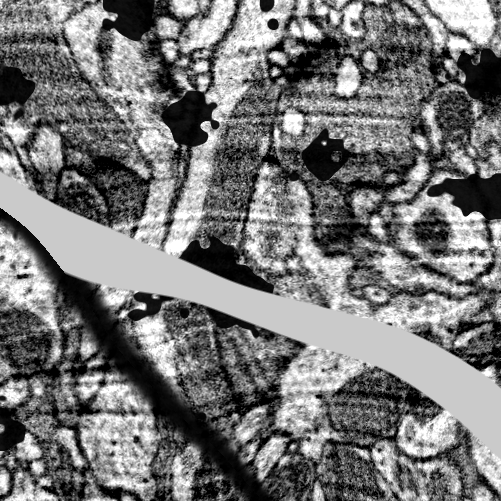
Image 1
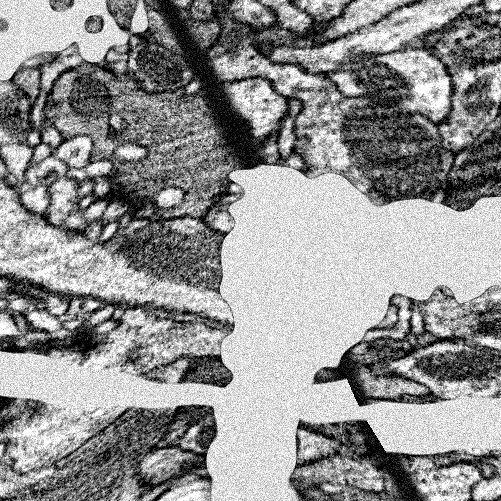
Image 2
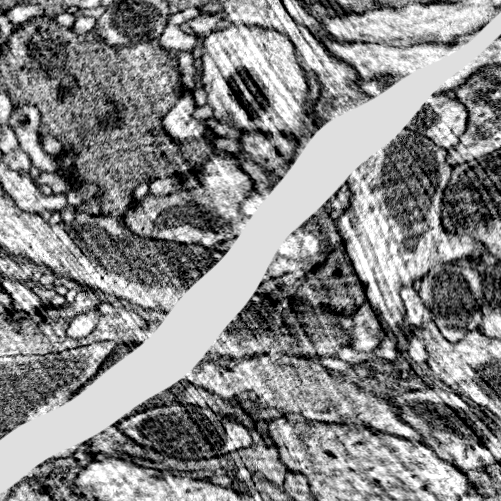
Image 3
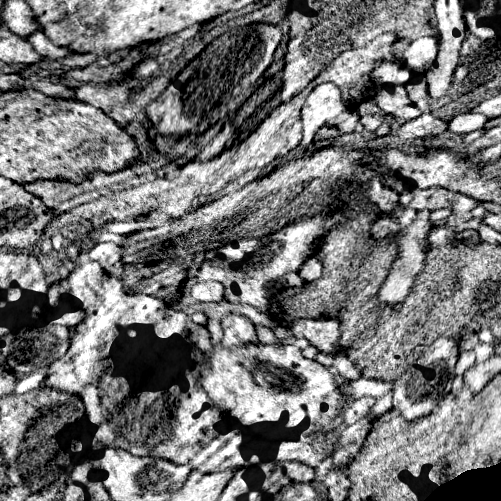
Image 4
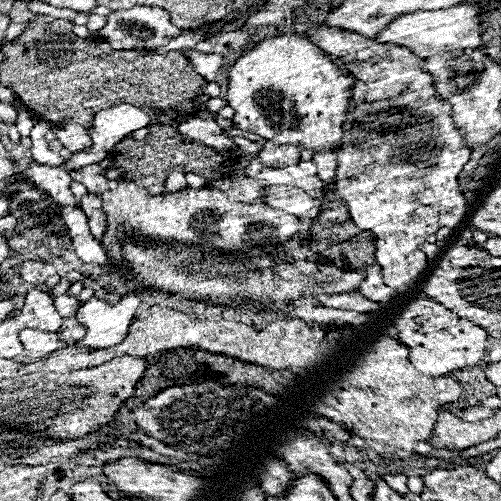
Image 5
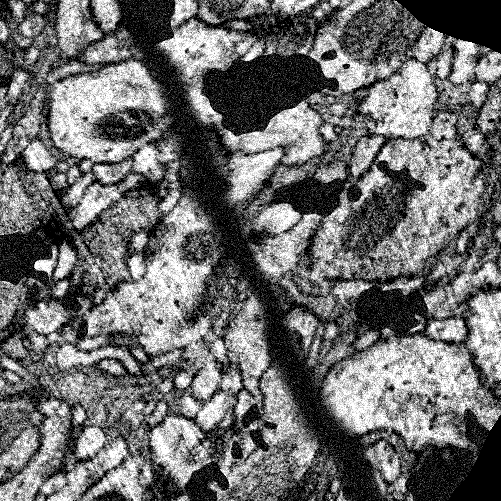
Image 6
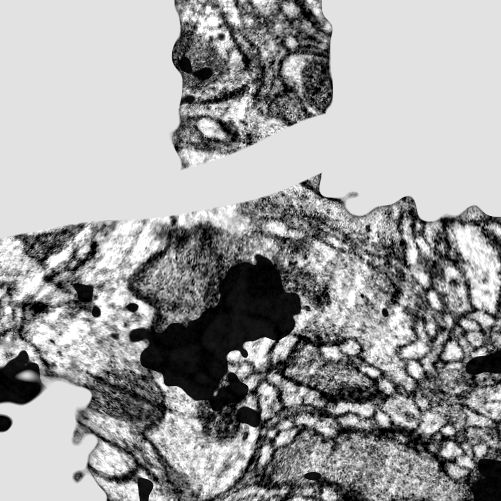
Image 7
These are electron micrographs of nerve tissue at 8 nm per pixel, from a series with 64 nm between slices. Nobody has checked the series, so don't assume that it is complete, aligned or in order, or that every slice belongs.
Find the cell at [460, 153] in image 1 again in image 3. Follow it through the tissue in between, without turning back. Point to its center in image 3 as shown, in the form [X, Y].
[203, 24]

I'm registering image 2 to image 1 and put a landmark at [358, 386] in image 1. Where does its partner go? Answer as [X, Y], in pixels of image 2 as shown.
[372, 166]

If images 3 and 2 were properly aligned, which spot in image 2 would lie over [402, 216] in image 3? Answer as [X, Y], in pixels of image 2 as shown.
[396, 194]

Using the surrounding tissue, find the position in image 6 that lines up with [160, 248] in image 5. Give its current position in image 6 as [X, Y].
[186, 298]

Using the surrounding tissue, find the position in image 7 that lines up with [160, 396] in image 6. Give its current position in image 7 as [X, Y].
[457, 320]

